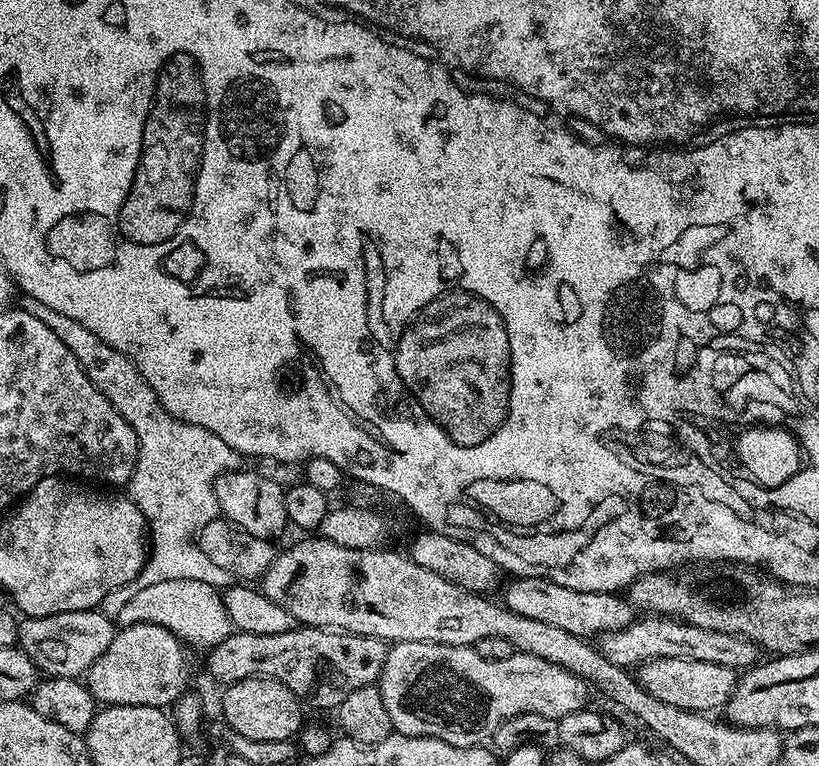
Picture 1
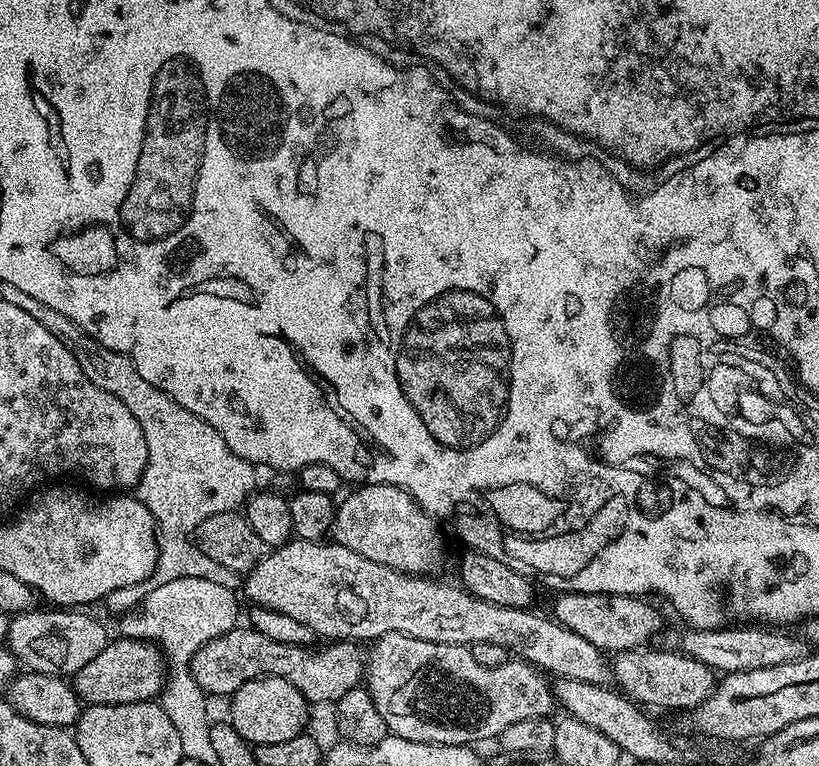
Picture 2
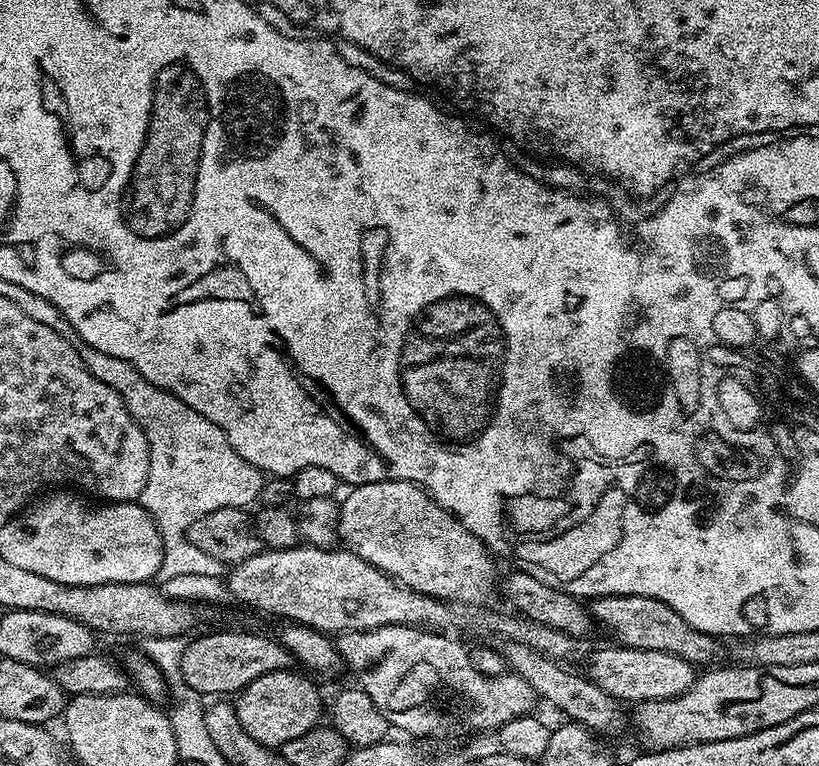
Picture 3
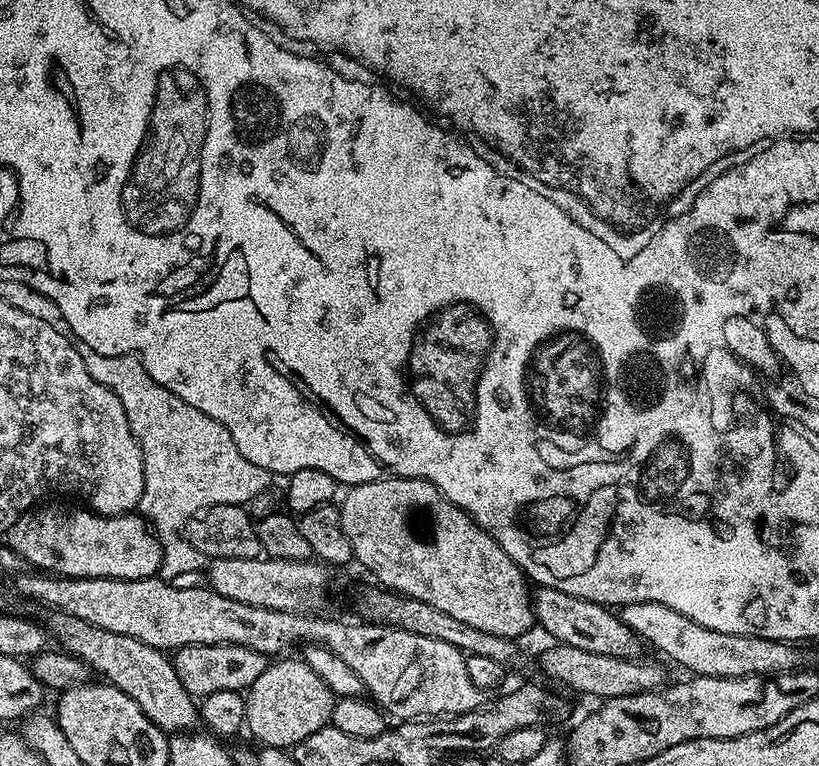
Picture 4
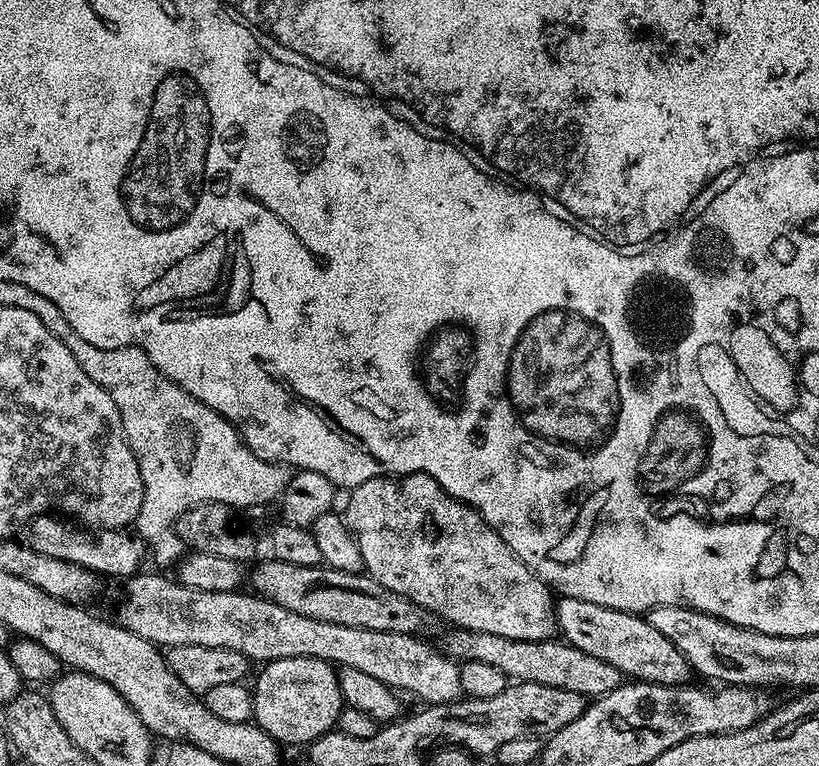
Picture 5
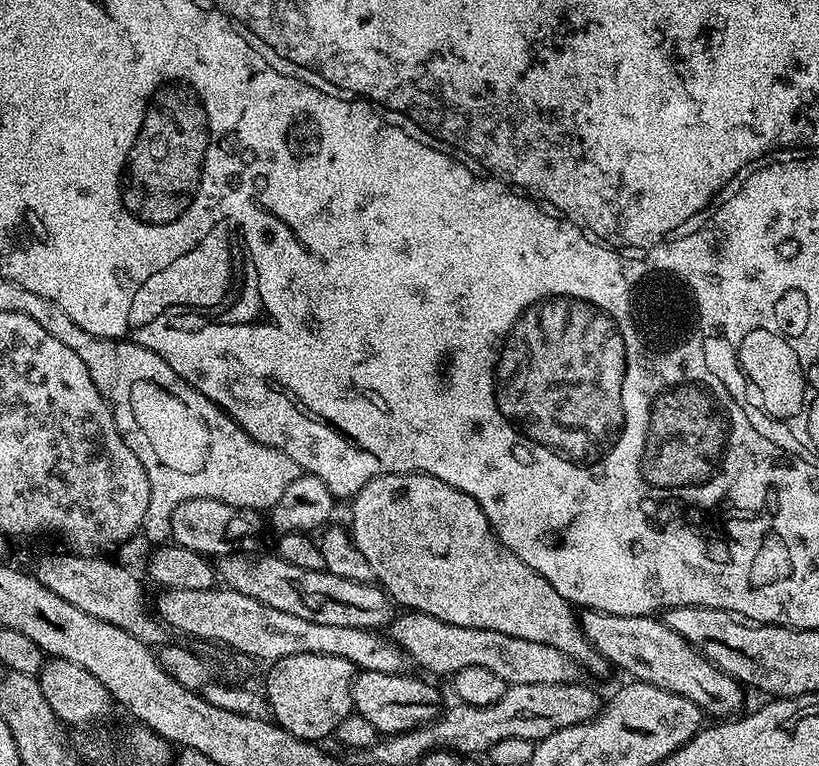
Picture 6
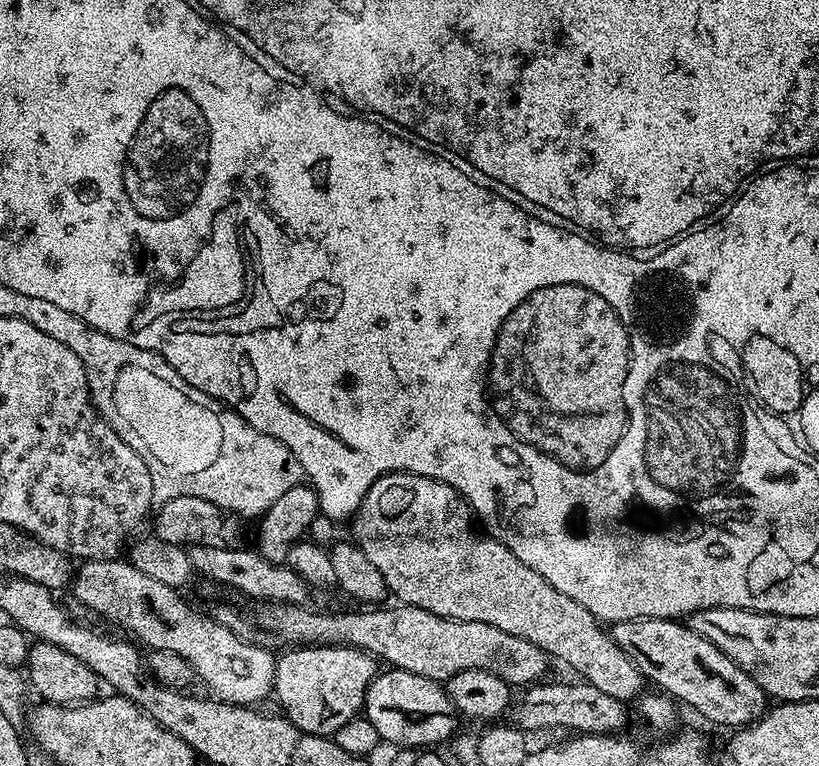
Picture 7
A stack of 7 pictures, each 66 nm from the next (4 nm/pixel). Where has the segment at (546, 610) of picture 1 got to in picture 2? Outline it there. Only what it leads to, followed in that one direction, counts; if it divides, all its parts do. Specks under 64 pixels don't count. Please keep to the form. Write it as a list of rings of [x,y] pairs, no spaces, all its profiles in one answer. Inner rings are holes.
[[[570,592],[562,594],[552,604],[551,615],[562,626],[574,630],[574,634],[594,642],[605,654],[626,652],[629,648],[642,648],[651,636],[659,637],[665,627],[660,612],[647,599],[626,594],[606,594],[605,592]]]

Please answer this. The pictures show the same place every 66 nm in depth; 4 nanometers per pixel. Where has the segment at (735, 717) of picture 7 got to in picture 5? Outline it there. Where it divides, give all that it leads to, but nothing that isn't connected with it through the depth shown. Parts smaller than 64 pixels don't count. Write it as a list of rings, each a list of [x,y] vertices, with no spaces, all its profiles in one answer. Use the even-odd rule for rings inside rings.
[[[560,596],[555,601],[555,605],[556,627],[559,635],[578,650],[586,650],[586,654],[594,654],[594,658],[602,658],[602,662],[610,662],[610,666],[614,666],[625,677],[636,682],[669,686],[689,683],[690,669],[686,658],[677,650],[674,642],[658,634],[658,630],[654,630],[654,626],[650,626],[650,622],[643,615],[619,612],[610,606],[598,606],[594,602],[582,602],[582,598],[569,596]]]

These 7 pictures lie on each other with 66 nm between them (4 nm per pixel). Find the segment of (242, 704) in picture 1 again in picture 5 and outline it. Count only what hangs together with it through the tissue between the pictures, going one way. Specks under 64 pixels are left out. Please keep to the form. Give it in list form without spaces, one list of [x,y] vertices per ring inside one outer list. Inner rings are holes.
[[[282,658],[281,660],[269,660],[263,665],[260,677],[256,680],[256,689],[250,692],[250,712],[254,715],[254,722],[270,738],[274,738],[277,744],[301,744],[307,746],[314,743],[318,737],[336,728],[340,717],[340,711],[346,707],[344,695],[340,689],[340,677],[337,669],[327,660],[318,658]]]

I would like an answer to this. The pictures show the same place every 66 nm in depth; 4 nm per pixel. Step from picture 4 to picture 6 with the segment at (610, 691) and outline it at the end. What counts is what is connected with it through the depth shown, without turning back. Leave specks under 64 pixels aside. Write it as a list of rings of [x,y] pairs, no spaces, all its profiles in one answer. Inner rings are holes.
[[[403,611],[390,625],[390,639],[400,645],[405,657],[420,668],[436,676],[450,678],[466,666],[482,666],[498,674],[506,686],[550,686],[574,684],[581,679],[582,669],[574,658],[554,650],[554,646],[542,646],[542,642],[526,642],[526,638],[514,638],[498,630],[454,626],[445,620],[434,618],[425,612]]]

